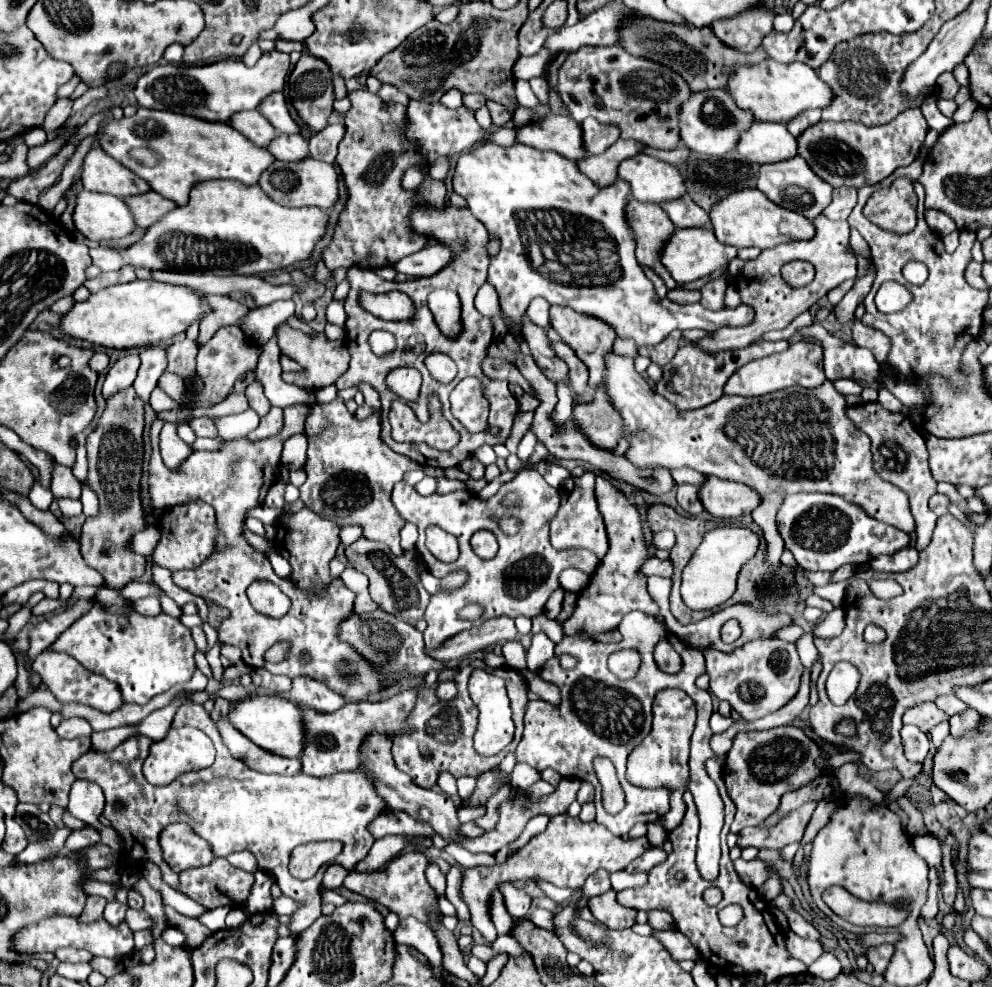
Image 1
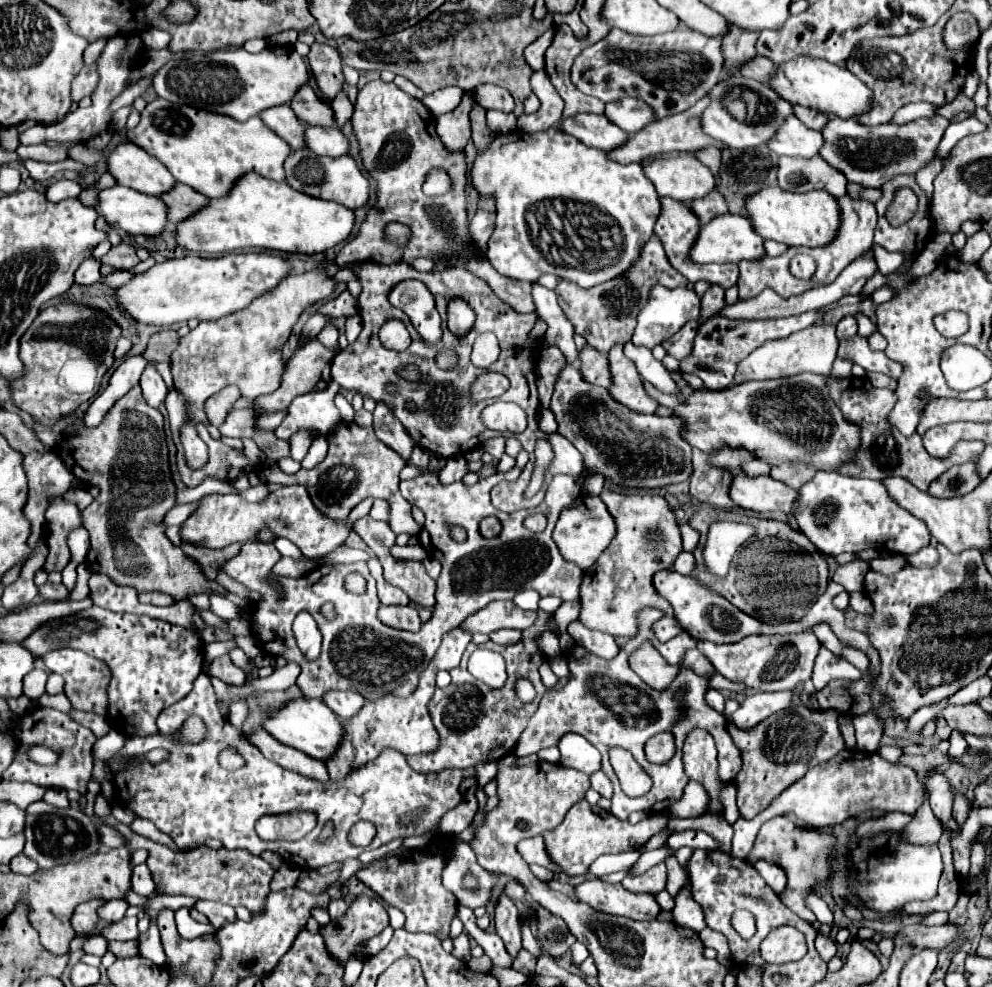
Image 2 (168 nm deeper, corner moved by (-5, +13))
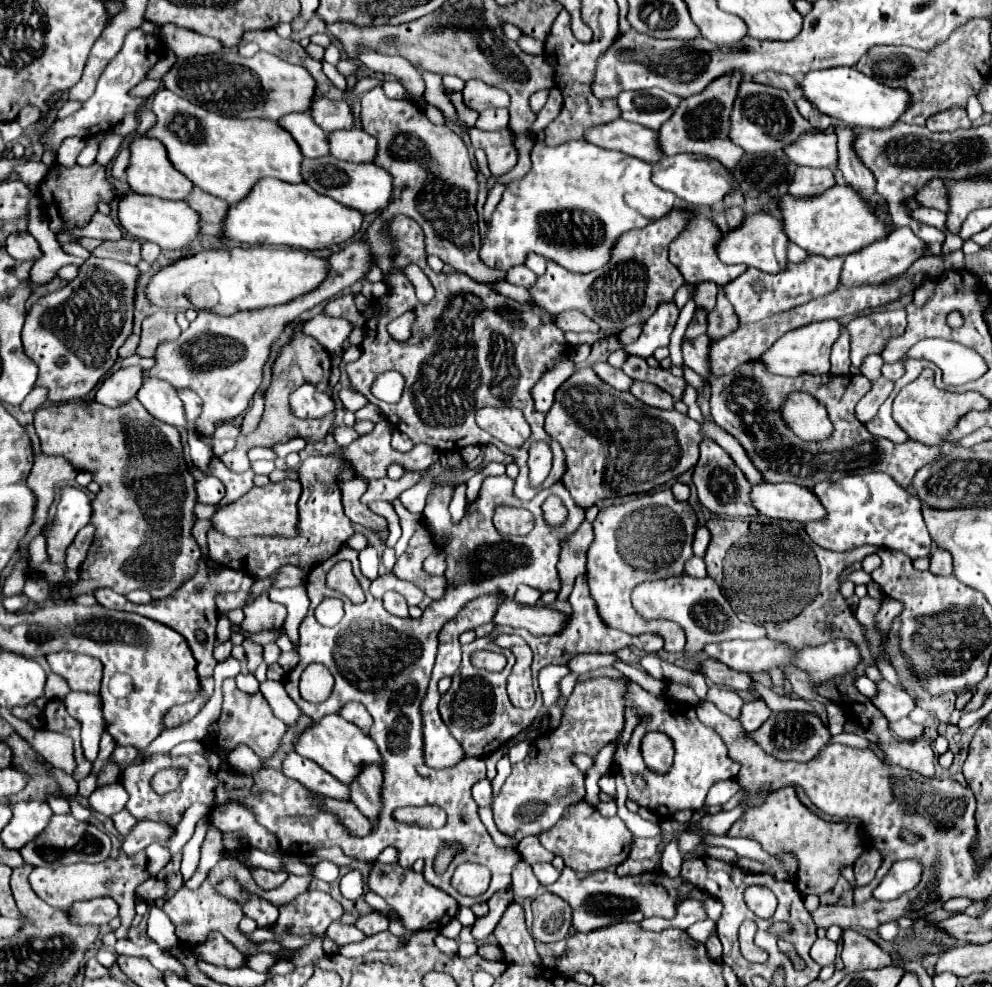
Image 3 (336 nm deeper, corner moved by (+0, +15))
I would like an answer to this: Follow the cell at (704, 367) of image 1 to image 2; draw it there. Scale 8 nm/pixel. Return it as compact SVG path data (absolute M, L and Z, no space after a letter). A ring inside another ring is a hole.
M807 311L801 315L785 317L785 319L763 319L763 321L749 321L749 319L741 321L741 319L727 319L727 317L717 315L699 327L695 345L693 345L693 353L685 361L681 361L681 373L693 373L705 383L705 387L709 391L721 391L733 383L737 365L751 351L755 351L757 347L761 347L763 343L767 343L771 339L789 337L791 333L805 329L805 327L821 321L823 317L825 317L825 313L819 313L819 311Z

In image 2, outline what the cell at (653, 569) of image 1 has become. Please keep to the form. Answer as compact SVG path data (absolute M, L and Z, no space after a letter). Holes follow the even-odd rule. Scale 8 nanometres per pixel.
M683 551L683 553L675 559L673 569L675 569L677 573L681 573L681 575L689 575L689 573L695 569L695 557L693 557L693 553Z

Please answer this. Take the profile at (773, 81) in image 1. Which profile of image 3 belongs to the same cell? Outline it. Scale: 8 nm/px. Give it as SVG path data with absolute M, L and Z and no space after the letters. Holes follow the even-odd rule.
M830 67L822 71L810 71L804 75L804 79L798 85L802 89L802 97L810 101L820 113L862 127L880 129L880 127L894 125L900 119L900 115L906 111L910 101L904 89L890 89L878 83L876 79L856 71L854 67Z

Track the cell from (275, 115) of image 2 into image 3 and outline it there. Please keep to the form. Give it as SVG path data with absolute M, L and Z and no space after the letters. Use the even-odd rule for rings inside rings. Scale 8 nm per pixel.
M290 113L278 119L278 125L286 129L298 143L304 157L328 155L326 133L312 121L308 113Z

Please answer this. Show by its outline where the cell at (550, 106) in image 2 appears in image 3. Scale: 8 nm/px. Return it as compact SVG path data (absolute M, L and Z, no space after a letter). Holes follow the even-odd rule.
M552 87L550 93L548 93L548 101L546 101L544 109L536 115L536 121L534 121L534 125L532 125L532 135L536 135L536 133L540 133L542 129L546 129L548 123L558 117L560 109L562 109L562 95L560 95L560 91L558 91L556 87Z

